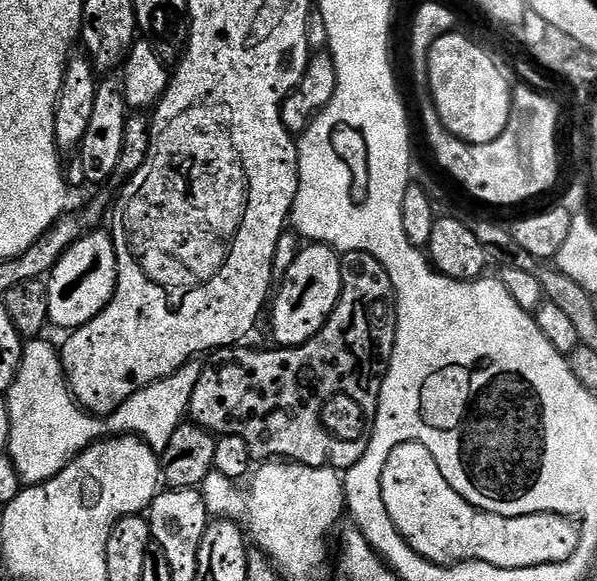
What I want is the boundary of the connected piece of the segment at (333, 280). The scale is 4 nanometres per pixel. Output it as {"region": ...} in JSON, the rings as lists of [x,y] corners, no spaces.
{"region":[[[307,243],[300,248],[283,281],[278,282],[269,305],[271,333],[275,336],[276,346],[303,345],[313,339],[313,335],[317,335],[317,331],[321,331],[323,324],[331,318],[331,312],[343,293],[339,258],[340,254],[329,245]]]}

